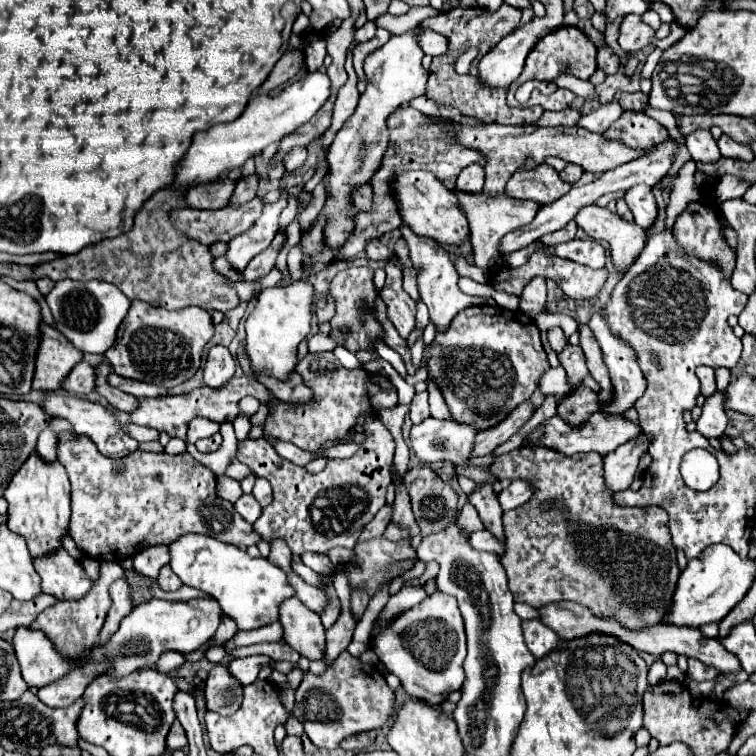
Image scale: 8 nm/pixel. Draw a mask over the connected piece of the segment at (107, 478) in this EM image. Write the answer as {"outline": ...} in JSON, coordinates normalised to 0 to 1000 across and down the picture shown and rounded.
{"outline":[[[85,573],[77,589],[77,610],[87,618],[95,639],[93,710],[122,739],[161,742],[164,737],[177,737],[190,724],[225,721],[243,705],[280,708],[288,716],[315,724],[331,724],[347,716],[336,697],[312,679],[310,668],[286,655],[286,628],[275,618],[262,612],[251,599],[222,602],[193,599],[183,594],[164,607],[146,607],[132,602],[127,589],[122,589],[116,578],[93,578],[93,573]]]}

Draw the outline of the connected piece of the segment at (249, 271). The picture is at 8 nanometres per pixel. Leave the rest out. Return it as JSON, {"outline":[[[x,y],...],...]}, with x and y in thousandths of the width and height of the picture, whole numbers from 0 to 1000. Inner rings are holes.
{"outline":[[[376,319],[370,321],[370,324],[365,324],[365,321],[360,321],[354,329],[349,329],[349,335],[344,335],[344,337],[339,337],[331,348],[328,348],[328,353],[323,356],[323,369],[325,372],[336,372],[336,369],[344,369],[344,366],[349,366],[349,364],[354,364],[362,353],[365,353],[365,340],[368,340],[368,329],[376,324]]]}

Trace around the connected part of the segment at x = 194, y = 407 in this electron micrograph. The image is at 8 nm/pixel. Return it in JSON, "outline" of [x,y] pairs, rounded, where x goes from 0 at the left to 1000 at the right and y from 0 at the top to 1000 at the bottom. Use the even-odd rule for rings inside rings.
{"outline":[[[323,496],[323,499],[310,499],[304,501],[294,515],[278,515],[278,512],[265,512],[257,515],[254,520],[246,522],[233,522],[233,525],[201,525],[201,528],[185,528],[185,541],[172,546],[175,560],[180,562],[193,562],[193,565],[204,565],[209,570],[220,570],[225,578],[235,578],[241,583],[246,583],[246,570],[249,570],[249,560],[257,552],[272,552],[280,554],[286,560],[299,560],[299,557],[310,557],[317,549],[317,528],[333,522],[339,525],[344,533],[354,536],[354,541],[360,541],[360,533],[365,530],[362,522],[336,499]]]}

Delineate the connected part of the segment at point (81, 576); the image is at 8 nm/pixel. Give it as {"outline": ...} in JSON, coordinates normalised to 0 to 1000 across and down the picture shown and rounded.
{"outline":[[[85,726],[48,739],[45,750],[56,766],[56,782],[77,795],[101,795],[122,779],[122,766],[111,750]]]}

